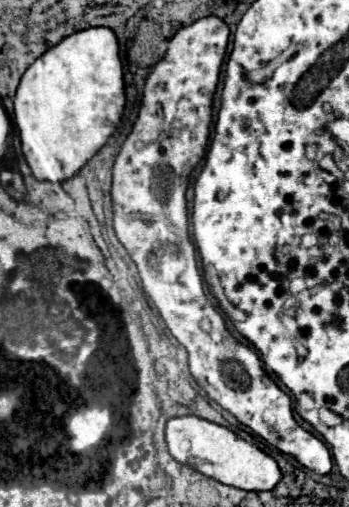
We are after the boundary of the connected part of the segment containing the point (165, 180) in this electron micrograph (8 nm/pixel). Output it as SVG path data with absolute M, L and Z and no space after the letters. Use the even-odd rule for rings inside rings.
M204 17L196 23L182 27L168 43L168 51L162 61L154 65L146 79L142 109L138 113L138 121L134 123L132 133L124 141L116 161L114 161L114 183L112 183L112 209L114 209L114 231L118 241L126 247L132 261L138 269L137 283L144 292L144 297L156 307L156 313L165 323L170 344L175 351L185 347L188 353L189 370L197 383L196 393L204 399L214 401L222 409L230 411L242 425L250 427L270 445L278 447L282 453L296 457L304 467L318 475L326 475L332 469L332 457L328 447L304 431L292 415L290 397L266 375L262 369L262 361L254 349L236 341L232 333L226 329L222 315L208 301L204 291L204 281L196 263L196 247L190 241L188 233L188 203L186 189L190 173L194 171L198 159L204 157L206 145L210 139L212 127L212 103L214 91L220 77L220 67L228 47L228 25L218 17Z

